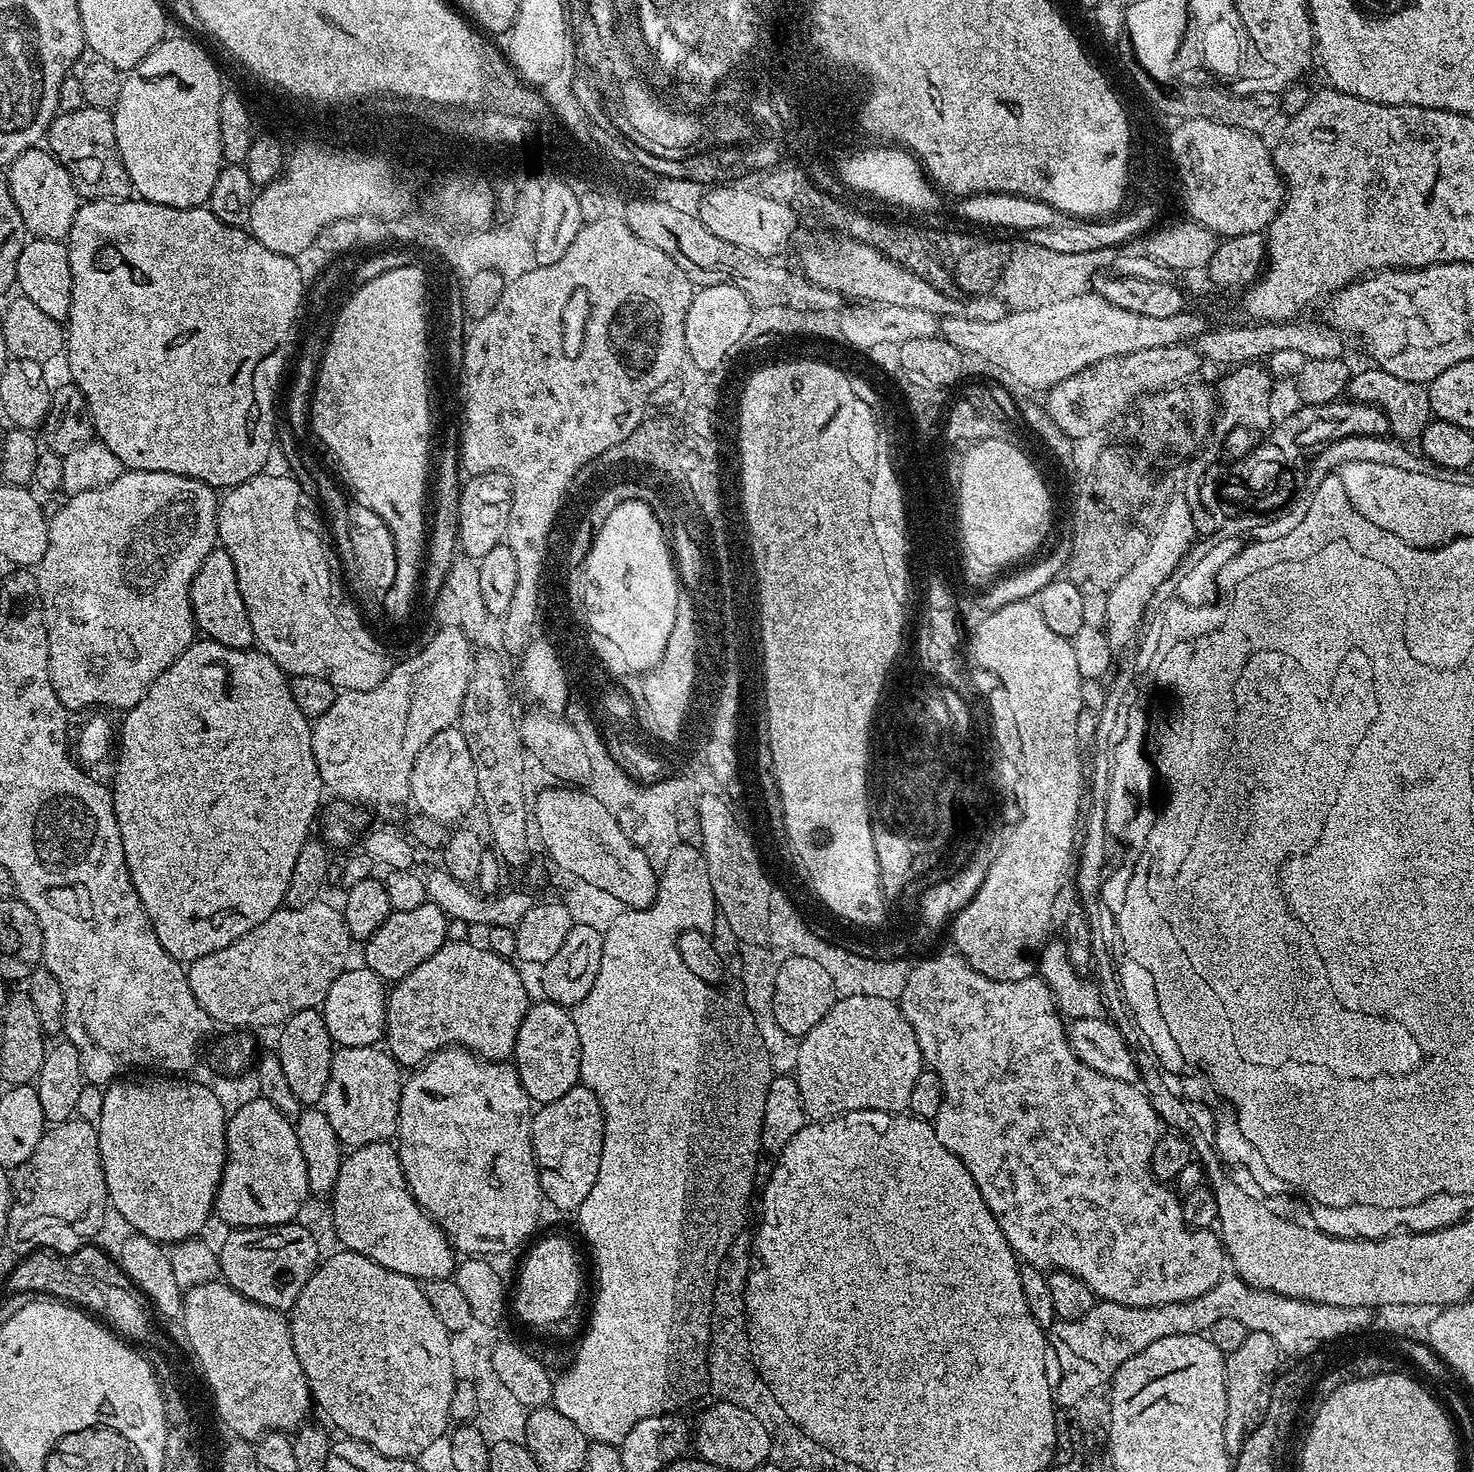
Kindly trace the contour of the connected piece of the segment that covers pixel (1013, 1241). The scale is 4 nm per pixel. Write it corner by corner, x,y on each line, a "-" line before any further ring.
951,954
952,956
932,956
929,960
924,960
921,964
913,963
911,965
908,977
906,978
906,986
902,990
899,998
900,1009
906,1018
906,1022
910,1022
910,1026
914,1030
914,1034
918,1038
918,1046
920,1047
920,1055
923,1063
927,1065
931,1071
934,1071
942,1078
944,1086
944,1101
938,1110
934,1127
938,1134
938,1142
942,1142
942,1146
946,1146
946,1150
950,1150
950,1154
954,1154
966,1166
966,1170
970,1170
970,1174
974,1178
974,1182
978,1186
978,1190
982,1194
982,1198
990,1206
990,1210
996,1216
998,1226
1002,1230
1002,1234
1006,1238
1006,1242
1011,1246
1012,1251
1016,1253
1017,1257
1024,1264
1032,1264
1034,1267
1041,1270
1055,1270
1058,1272
1069,1272
1074,1274
1082,1282
1086,1282
1086,1286
1090,1286
1092,1295
1100,1300
1109,1300
1110,1302
1118,1302
1122,1306
1138,1306
1139,1308
1149,1308
1150,1306
1162,1306
1170,1302
1186,1302
1198,1298
1198,1294
1206,1294
1206,1290
1210,1290
1210,1286
1214,1286
1220,1280
1223,1280
1226,1275
1226,1253
1224,1245
1217,1233
1209,1229
1196,1229
1189,1227
1185,1218
1183,1217
1183,1206
1181,1204
1181,1197
1175,1196
1171,1192
1167,1183
1161,1182
1154,1178
1152,1173
1152,1155
1154,1154
1154,1146
1158,1142
1160,1133
1162,1131
1162,1118
1154,1110
1152,1100
1149,1098
1147,1091
1143,1087
1136,1084
1127,1084
1121,1080
1114,1078
1106,1078
1106,1074
1098,1074
1098,1070
1090,1070
1090,1066
1082,1063
1068,1041
1068,1034
1066,1031
1066,1020
1061,1015
1056,1006
1055,996
1051,992
1050,986
1039,975
1033,974
1026,978
1018,978
1017,980
995,980
986,974
982,974
978,970
974,970
971,964
959,954

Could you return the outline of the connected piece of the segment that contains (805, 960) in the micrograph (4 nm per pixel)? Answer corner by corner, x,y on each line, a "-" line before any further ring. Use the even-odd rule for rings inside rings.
785,956
775,965
773,978
772,1012
775,1022
790,1035
806,1035
828,1011
835,1006
838,993
833,979
821,963
814,958
802,956

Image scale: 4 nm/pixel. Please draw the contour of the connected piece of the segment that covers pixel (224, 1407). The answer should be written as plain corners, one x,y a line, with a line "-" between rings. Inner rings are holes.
220,1278
195,1284
183,1293
183,1297
184,1336
188,1339
191,1355
199,1353
204,1361
204,1368
216,1388
224,1420
246,1436
261,1431
287,1433
301,1427
309,1419
308,1411
314,1408
314,1401
302,1362
298,1362
298,1354
294,1354
289,1321
285,1317
283,1320
277,1309
267,1308
238,1294

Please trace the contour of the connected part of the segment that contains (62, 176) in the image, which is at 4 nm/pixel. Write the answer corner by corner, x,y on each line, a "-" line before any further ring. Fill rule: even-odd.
40,146
28,148
12,161
7,173
18,214
22,214
22,222
28,227
29,233
42,240
67,241
70,226
74,226
78,197
70,174
51,151

